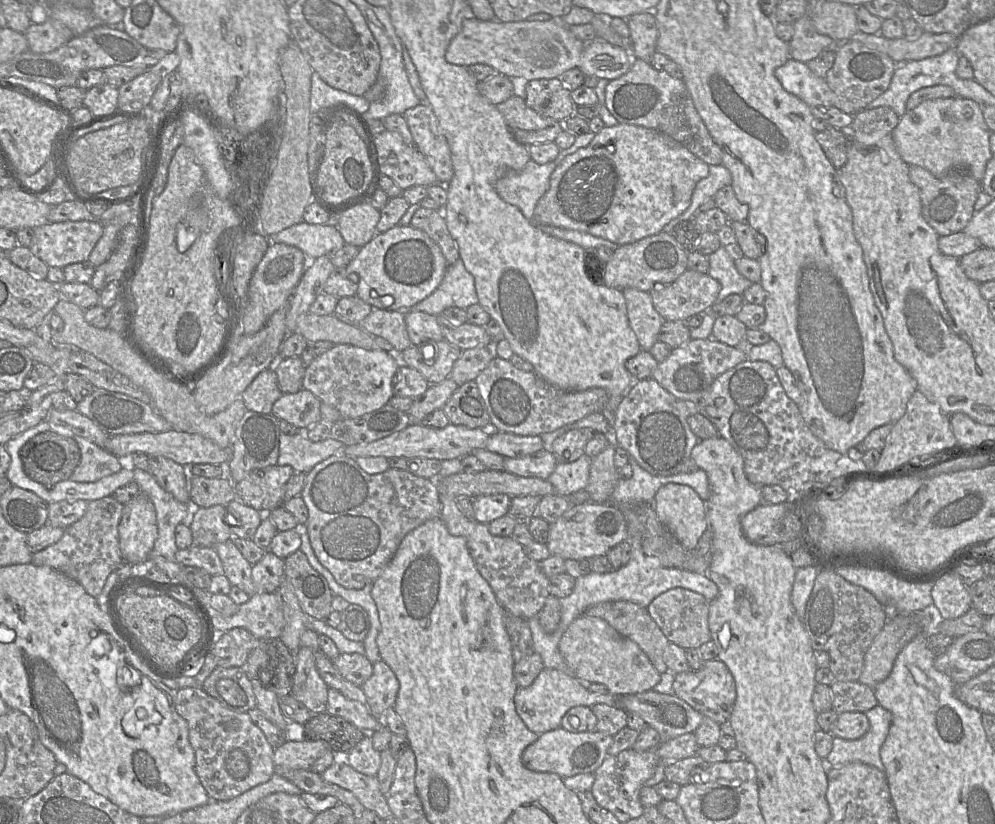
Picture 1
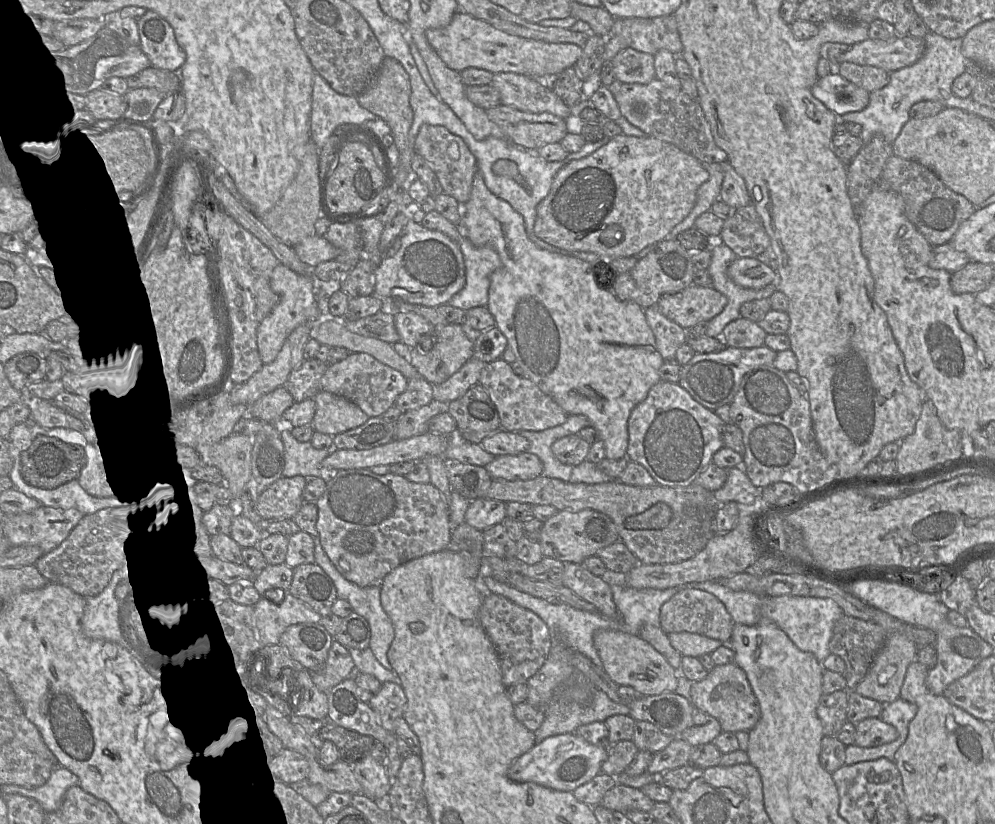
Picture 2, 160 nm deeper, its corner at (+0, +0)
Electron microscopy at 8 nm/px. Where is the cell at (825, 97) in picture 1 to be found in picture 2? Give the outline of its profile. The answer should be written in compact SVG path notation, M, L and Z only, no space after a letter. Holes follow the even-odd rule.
M833 73L818 78L811 93L838 117L865 109L870 98L867 90Z

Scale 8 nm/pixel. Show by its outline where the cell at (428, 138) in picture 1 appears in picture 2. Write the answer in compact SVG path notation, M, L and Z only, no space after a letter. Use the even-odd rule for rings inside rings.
M423 124L415 138L415 153L420 154L435 172L443 193L454 197L460 204L469 200L478 164L476 157L459 136L444 126Z

